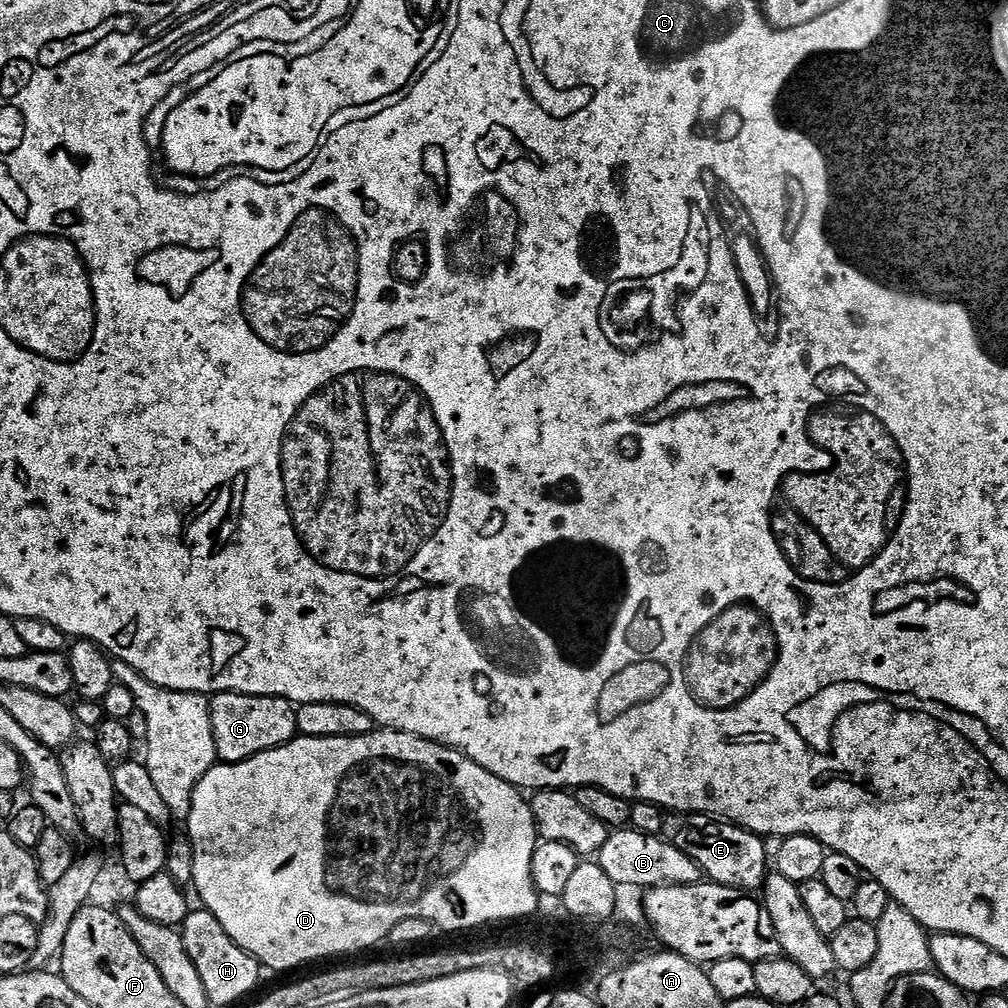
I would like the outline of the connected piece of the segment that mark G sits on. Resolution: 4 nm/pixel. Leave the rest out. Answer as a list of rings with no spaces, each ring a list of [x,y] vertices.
[[[241,692],[215,693],[210,700],[210,722],[217,757],[223,763],[237,764],[289,744],[298,735],[296,709],[297,705],[277,696],[251,696]]]

